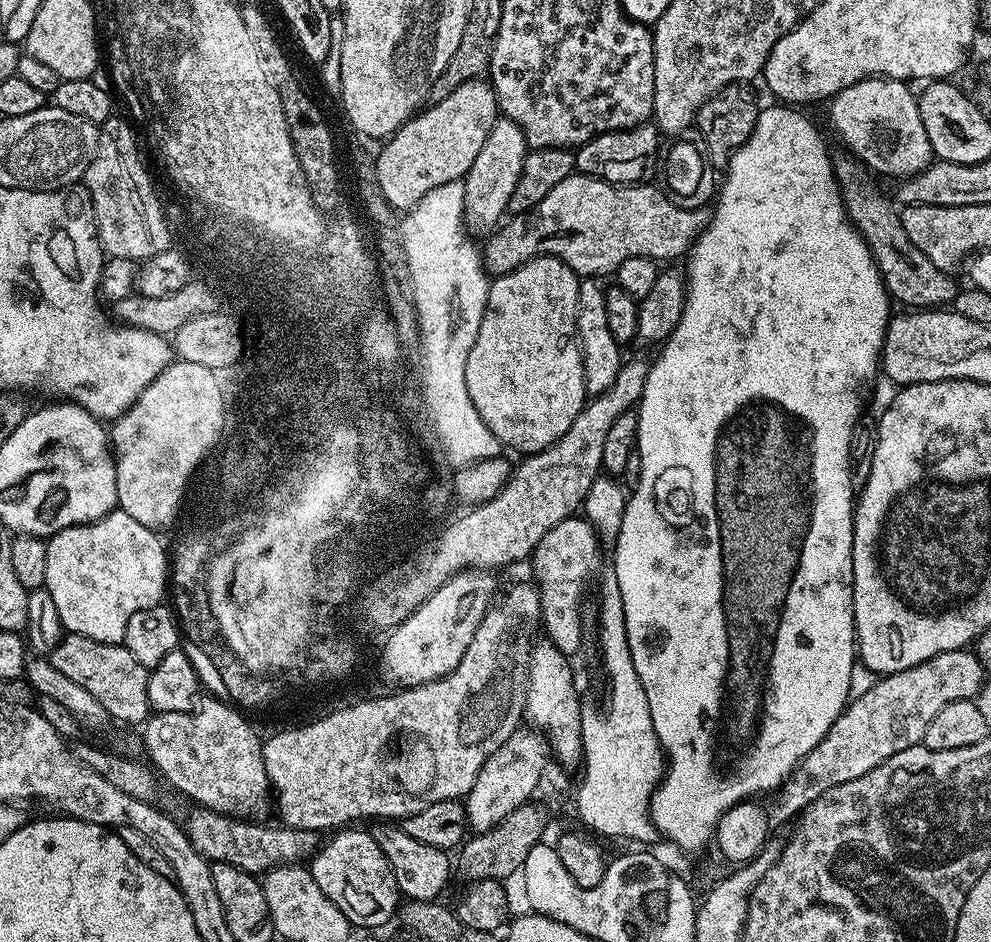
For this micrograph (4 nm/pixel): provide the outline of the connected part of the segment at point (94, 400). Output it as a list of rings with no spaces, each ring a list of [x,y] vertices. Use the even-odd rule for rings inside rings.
[[[113,322],[109,328],[100,328],[100,336],[88,336],[84,340],[84,352],[52,352],[48,356],[44,394],[82,406],[101,422],[115,422],[139,398],[142,390],[162,374],[173,356],[165,337]],[[64,364],[72,364],[72,368],[64,368]]]

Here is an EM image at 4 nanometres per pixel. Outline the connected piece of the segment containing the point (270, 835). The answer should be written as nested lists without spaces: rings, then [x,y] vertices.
[[[196,806],[193,809],[188,821],[183,821],[183,832],[209,862],[226,862],[230,866],[238,866],[238,870],[267,874],[274,868],[299,865],[318,851],[317,833],[311,828],[271,828],[268,824],[251,824],[253,821],[248,818],[226,816],[212,808]]]

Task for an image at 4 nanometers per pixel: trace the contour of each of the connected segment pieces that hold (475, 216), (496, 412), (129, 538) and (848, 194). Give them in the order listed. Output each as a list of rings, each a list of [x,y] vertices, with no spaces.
[[[497,118],[474,166],[464,176],[464,227],[469,233],[493,231],[505,219],[508,212],[510,194],[520,181],[524,158],[530,149],[519,126],[507,118]]]
[[[535,256],[527,260],[522,266],[514,271],[508,272],[505,276],[495,277],[488,285],[488,301],[486,310],[482,314],[482,326],[478,326],[478,338],[470,350],[470,358],[466,358],[466,390],[470,394],[470,402],[474,402],[474,410],[490,426],[492,433],[500,439],[505,449],[513,448],[519,454],[531,454],[548,448],[566,430],[570,430],[570,422],[578,418],[578,414],[584,409],[586,393],[584,390],[584,367],[582,366],[582,354],[580,353],[580,341],[576,339],[576,315],[578,314],[578,286],[581,277],[570,266],[566,266],[558,258],[553,256]]]
[[[113,510],[91,524],[75,524],[47,537],[44,588],[54,600],[65,633],[94,638],[107,644],[123,644],[126,622],[130,622],[132,615],[138,610],[150,610],[150,606],[165,599],[164,588],[166,592],[170,580],[170,556],[164,553],[156,536],[159,535],[153,529],[142,526],[142,522],[134,522],[130,514]]]
[[[847,150],[833,151],[832,173],[836,175],[836,184],[844,193],[844,209],[848,211],[848,219],[860,231],[862,238],[868,244],[880,276],[884,279],[884,286],[888,289],[889,297],[912,310],[935,310],[941,306],[948,306],[958,291],[958,284],[951,280],[949,273],[943,268],[934,266],[914,242],[906,234],[900,217],[901,209],[895,208],[887,199],[886,193],[878,196],[874,184],[874,173],[867,164]]]

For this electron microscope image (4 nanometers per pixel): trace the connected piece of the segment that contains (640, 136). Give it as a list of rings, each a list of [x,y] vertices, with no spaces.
[[[652,122],[642,123],[637,128],[624,128],[621,132],[603,132],[575,149],[575,171],[617,186],[651,181],[658,172],[658,157],[662,151],[660,139],[661,133]]]

